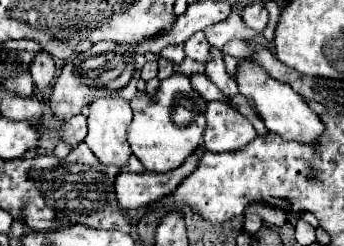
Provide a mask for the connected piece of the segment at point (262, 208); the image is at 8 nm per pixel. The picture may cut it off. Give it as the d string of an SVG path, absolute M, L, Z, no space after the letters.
M253 203L253 205L249 205L245 211L253 211L253 213L261 215L263 221L265 221L267 225L271 225L271 227L281 227L281 225L285 225L285 221L287 221L285 211L275 209L275 207L271 207L271 205L267 205L267 203Z

